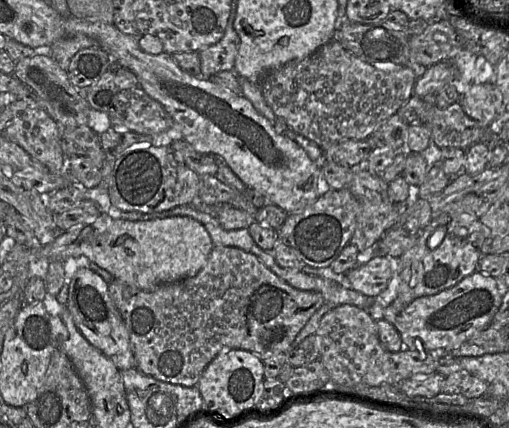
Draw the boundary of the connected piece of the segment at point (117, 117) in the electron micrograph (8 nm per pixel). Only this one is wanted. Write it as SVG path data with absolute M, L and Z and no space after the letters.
M140 87L120 90L109 116L115 128L142 135L157 136L176 129L170 114Z

